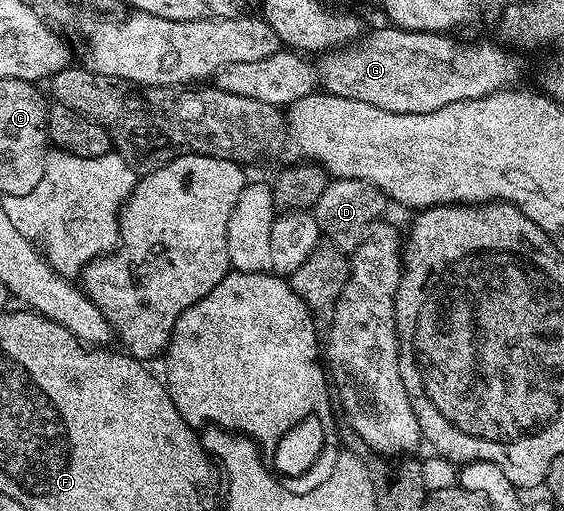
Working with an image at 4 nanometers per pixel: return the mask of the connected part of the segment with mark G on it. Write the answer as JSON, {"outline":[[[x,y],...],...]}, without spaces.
{"outline":[[[388,27],[389,29],[377,29],[374,33],[366,32],[364,36],[353,42],[352,45],[346,45],[339,49],[330,49],[316,62],[317,80],[320,88],[324,92],[342,97],[343,99],[355,99],[355,103],[371,103],[371,107],[379,107],[379,111],[391,111],[392,113],[430,113],[439,111],[439,107],[447,107],[447,103],[459,103],[467,99],[479,99],[492,93],[498,93],[499,90],[512,86],[521,77],[521,61],[513,53],[508,53],[504,49],[506,46],[492,45],[489,41],[456,41],[456,36],[449,33],[424,33],[423,31],[411,31],[410,29],[399,29]]]}

